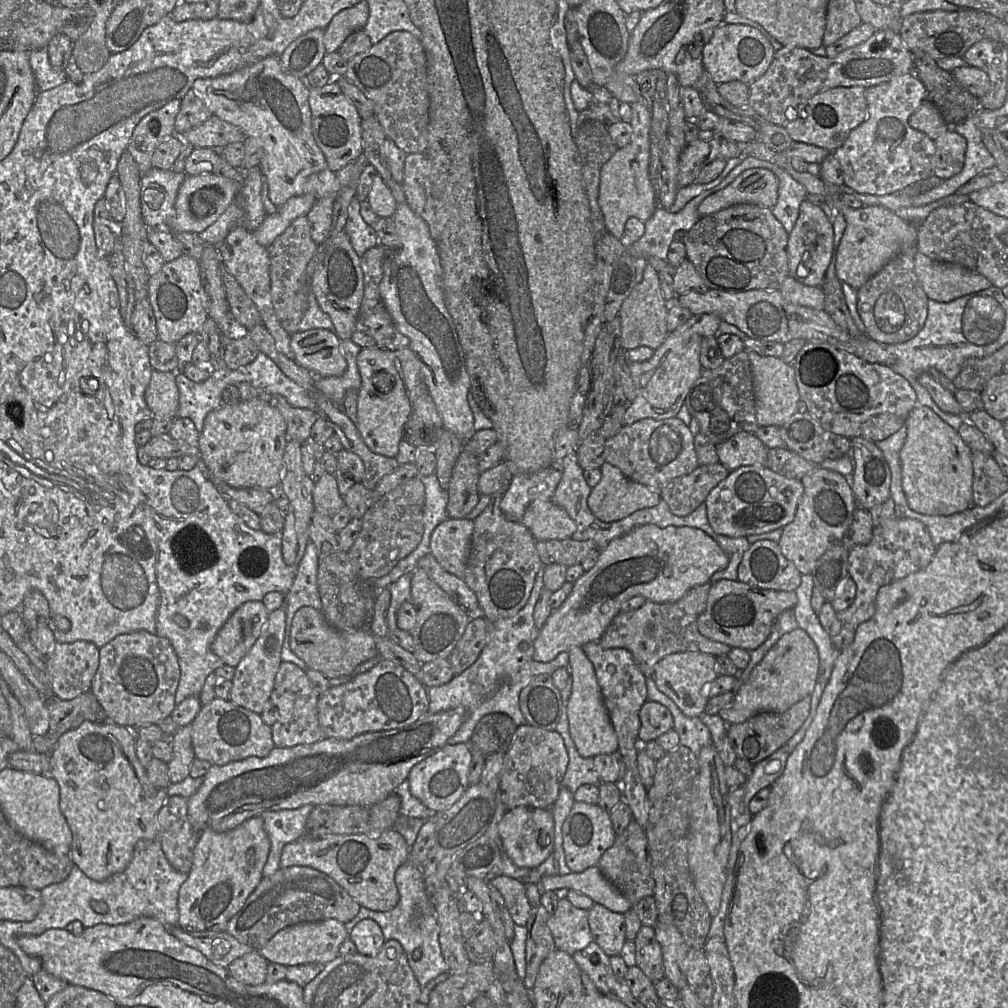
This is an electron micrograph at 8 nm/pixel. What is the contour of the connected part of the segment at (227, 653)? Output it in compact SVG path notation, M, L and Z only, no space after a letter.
M262 601L240 605L218 631L212 651L224 664L236 667L260 636L269 617Z

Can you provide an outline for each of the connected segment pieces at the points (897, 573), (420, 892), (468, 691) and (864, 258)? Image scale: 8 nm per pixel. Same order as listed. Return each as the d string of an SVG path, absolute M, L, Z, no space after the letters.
M893 516L874 527L868 544L854 546L849 551L849 576L856 583L856 596L846 610L836 613L829 629L833 646L840 651L847 648L859 625L874 616L879 589L925 568L936 549L927 527L918 520Z
M407 860L396 871L395 884L399 893L399 901L393 909L380 912L361 906L358 914L351 921L344 924L350 932L362 919L368 918L378 923L385 941L394 939L401 944L407 955L408 963L420 987L423 988L438 975L449 971L449 966L442 955L439 943L439 925L436 910L425 889L421 867Z
M541 569L536 575L530 597L524 607L512 617L492 622L487 643L477 660L461 674L455 675L450 682L427 688L428 713L435 714L452 709L466 711L463 724L448 739L448 744L469 744L477 723L483 716L490 713L504 713L510 716L517 726L526 724L519 706L519 694L523 687L533 676L551 675L560 667L568 667L568 652L561 652L550 662L538 662L533 659L534 641L539 632L534 623L533 612L543 588L543 570Z
M757 140L738 142L738 147L742 151L741 156L755 157L782 168L793 179L802 184L808 194L824 196L826 204L844 215L847 221L847 227L836 250L836 274L841 282L848 283L856 291L904 248L917 246L918 226L903 220L893 211L882 206L865 206L860 209L853 209L846 206L841 201L843 192L839 190L840 187L831 183L825 183L820 176L795 170L783 153L770 150L762 142Z

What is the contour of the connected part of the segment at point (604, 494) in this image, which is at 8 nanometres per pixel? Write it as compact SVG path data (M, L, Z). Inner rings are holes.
M604 462L600 471L601 479L587 498L590 511L600 521L618 521L659 503L658 492L630 480L610 463Z

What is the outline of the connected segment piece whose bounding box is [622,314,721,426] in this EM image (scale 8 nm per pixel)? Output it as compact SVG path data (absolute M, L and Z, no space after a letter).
M714 314L693 315L667 336L649 360L628 363L636 397L626 406L622 419L623 426L646 418L664 420L677 416L689 390L702 372L699 360L702 341L708 337L717 339L720 322L721 318Z

